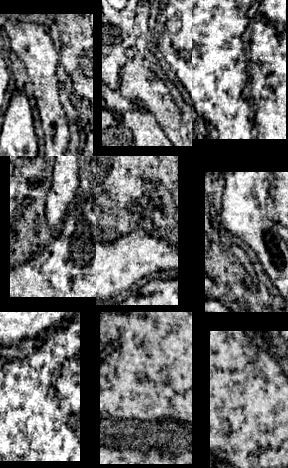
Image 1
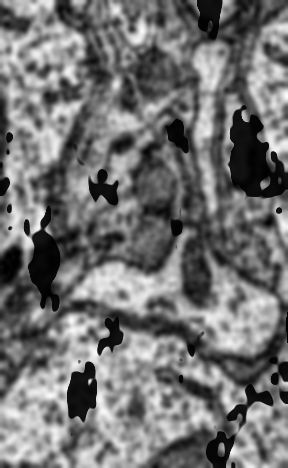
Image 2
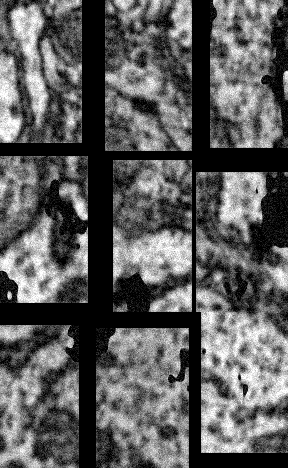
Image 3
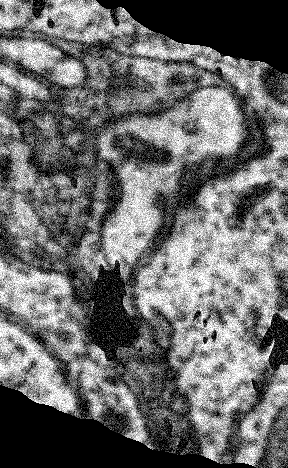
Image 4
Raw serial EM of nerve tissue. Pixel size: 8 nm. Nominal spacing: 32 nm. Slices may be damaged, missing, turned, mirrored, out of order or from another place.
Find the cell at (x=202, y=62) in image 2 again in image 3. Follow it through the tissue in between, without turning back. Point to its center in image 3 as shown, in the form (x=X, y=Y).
(x=27, y=20)

